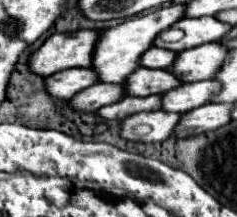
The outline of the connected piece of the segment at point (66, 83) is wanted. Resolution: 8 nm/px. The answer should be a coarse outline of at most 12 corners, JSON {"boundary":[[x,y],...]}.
{"boundary":[[65,69],[45,79],[53,99],[71,99],[95,83],[91,69]]}

